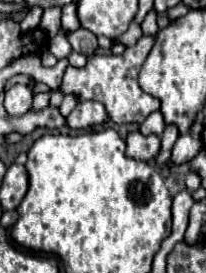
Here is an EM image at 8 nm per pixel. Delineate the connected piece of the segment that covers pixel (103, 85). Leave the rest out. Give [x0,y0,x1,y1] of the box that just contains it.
[62,35,160,123]

